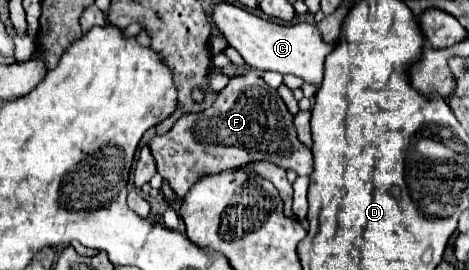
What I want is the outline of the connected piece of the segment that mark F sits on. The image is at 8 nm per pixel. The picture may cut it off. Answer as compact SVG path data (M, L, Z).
M249 71L239 77L231 77L227 87L217 95L215 103L205 109L203 113L187 113L175 121L175 125L163 133L155 135L151 141L151 155L157 161L157 171L173 191L177 193L179 199L187 195L191 185L203 175L203 173L221 173L227 169L241 167L249 161L271 161L285 171L295 171L297 175L309 175L311 173L311 151L299 143L295 127L293 127L293 115L287 111L283 99L277 95L277 89L271 89L263 77L259 77L255 71Z

